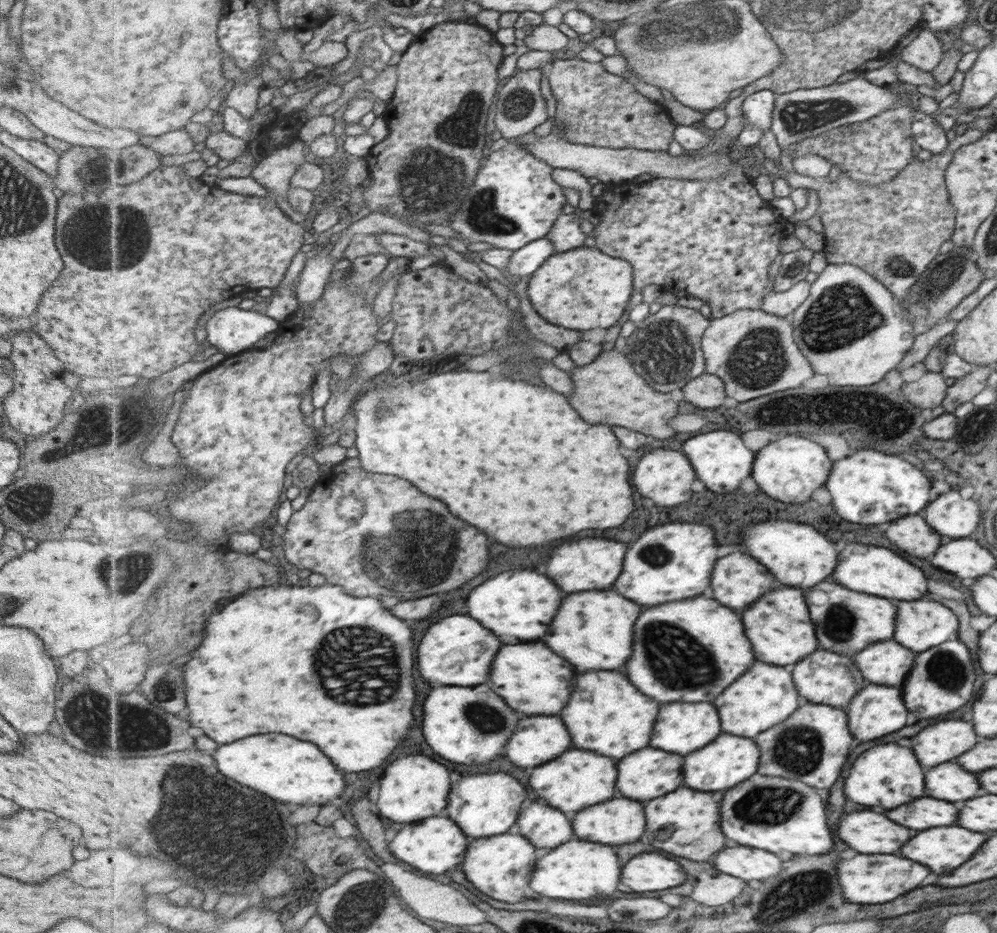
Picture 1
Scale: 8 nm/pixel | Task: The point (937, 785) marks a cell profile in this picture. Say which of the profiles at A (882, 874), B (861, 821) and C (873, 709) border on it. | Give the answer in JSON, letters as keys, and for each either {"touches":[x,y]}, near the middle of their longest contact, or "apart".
{"A":"apart","B":"apart","C":"apart"}

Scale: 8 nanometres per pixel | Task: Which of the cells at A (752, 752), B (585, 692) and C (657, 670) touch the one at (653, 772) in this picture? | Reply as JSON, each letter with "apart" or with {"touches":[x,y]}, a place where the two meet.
{"A":{"touches":[683,772]},"B":{"touches":[634,752]},"C":"apart"}

